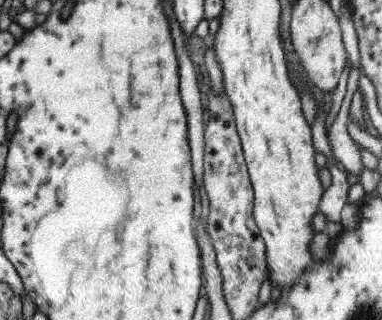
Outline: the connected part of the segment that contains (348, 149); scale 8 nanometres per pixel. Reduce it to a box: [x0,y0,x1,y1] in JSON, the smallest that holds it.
[325,65,364,174]

